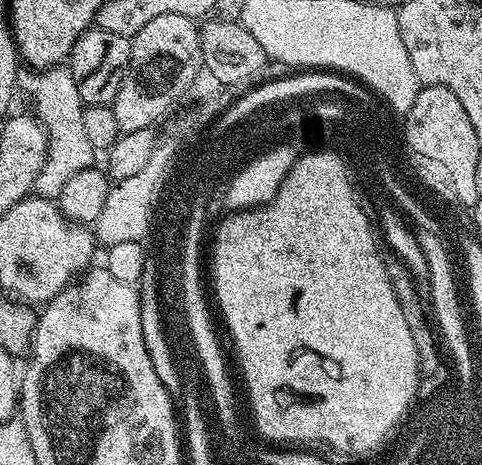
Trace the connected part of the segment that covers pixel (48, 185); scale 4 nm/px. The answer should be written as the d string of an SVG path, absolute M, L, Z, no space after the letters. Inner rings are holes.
M67 66L24 71L21 92L27 95L27 104L32 108L28 109L47 131L47 161L41 174L37 174L34 191L44 198L57 198L61 186L65 186L73 174L79 174L96 163L97 149L89 146L89 137L85 134L83 99L77 94L77 82L73 82L73 74Z

